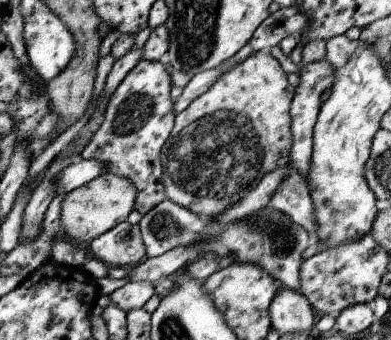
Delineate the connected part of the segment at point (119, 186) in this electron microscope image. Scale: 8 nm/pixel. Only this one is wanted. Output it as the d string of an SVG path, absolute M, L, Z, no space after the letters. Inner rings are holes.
M111 172L101 173L87 184L66 193L59 210L60 232L73 243L89 242L125 221L127 214L134 209L135 195L135 187L129 179Z

